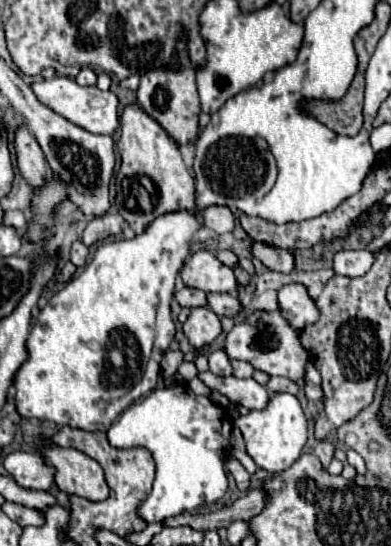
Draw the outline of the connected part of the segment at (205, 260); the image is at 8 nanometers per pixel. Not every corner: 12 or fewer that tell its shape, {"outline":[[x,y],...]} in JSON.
{"outline":[[198,250],[180,278],[202,292],[236,292],[232,268]]}

